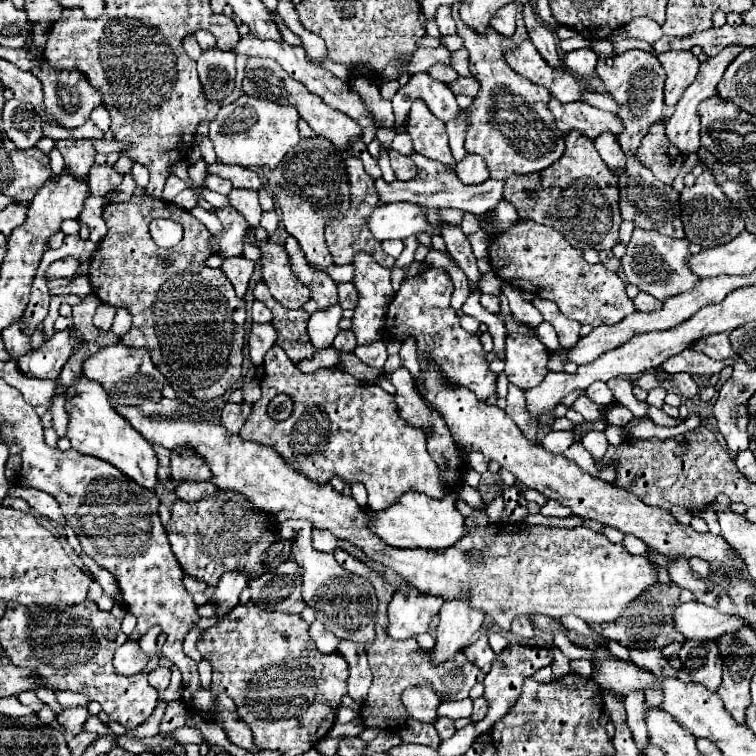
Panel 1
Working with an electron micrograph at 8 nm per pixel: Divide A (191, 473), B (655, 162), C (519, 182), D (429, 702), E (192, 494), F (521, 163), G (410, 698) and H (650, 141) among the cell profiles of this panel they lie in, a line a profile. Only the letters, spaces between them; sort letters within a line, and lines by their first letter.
A
B H
C
D G
E
F

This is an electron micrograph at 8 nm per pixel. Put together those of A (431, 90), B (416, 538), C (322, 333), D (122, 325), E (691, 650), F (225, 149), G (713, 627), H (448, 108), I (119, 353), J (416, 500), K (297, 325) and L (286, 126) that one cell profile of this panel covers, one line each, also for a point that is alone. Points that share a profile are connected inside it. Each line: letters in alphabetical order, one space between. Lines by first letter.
A H
B J
C
D
E
F L
G
I
K

